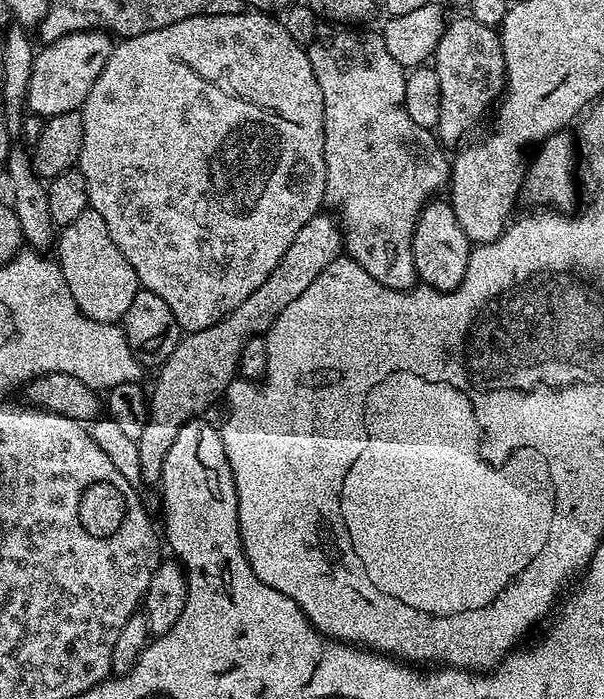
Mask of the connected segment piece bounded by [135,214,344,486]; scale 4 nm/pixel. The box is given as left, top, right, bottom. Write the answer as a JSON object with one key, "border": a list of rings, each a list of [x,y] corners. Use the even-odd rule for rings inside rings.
{"border":[[[317,214],[314,218],[310,218],[310,222],[306,222],[306,226],[302,226],[302,230],[298,230],[294,242],[290,242],[290,250],[286,250],[286,254],[282,254],[282,262],[278,262],[278,266],[274,266],[270,278],[266,278],[266,282],[262,282],[262,286],[258,286],[258,290],[254,290],[254,294],[250,294],[250,298],[246,298],[246,302],[242,302],[229,316],[224,316],[218,322],[214,322],[214,326],[210,326],[206,330],[187,333],[178,342],[174,354],[170,354],[170,358],[166,358],[166,362],[160,365],[155,373],[155,376],[157,375],[156,385],[150,388],[146,430],[142,430],[142,438],[135,440],[140,463],[140,479],[145,485],[147,483],[152,486],[159,485],[162,462],[166,462],[166,453],[174,444],[174,438],[180,427],[186,422],[197,419],[203,413],[200,411],[207,404],[214,403],[219,396],[221,399],[227,393],[228,385],[237,379],[240,355],[246,342],[250,342],[250,338],[255,336],[264,336],[272,327],[273,322],[278,320],[282,313],[287,312],[289,306],[295,304],[296,299],[303,296],[306,289],[311,288],[312,283],[320,279],[323,272],[328,271],[328,267],[341,259],[344,252],[342,229],[333,217],[331,220],[330,217],[324,215]]]}

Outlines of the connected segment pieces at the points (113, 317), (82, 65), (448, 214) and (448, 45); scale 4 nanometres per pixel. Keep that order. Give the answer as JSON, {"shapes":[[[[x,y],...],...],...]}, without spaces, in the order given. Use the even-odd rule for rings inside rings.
{"shapes":[[[[89,206],[74,222],[63,225],[58,232],[59,248],[58,263],[78,310],[82,310],[86,318],[94,318],[94,322],[123,321],[130,302],[134,302],[134,294],[141,292],[142,285],[134,274],[134,266],[126,262],[122,250],[118,250],[114,238],[110,238],[102,214]]],[[[99,30],[66,34],[62,38],[55,40],[53,44],[44,44],[37,51],[34,70],[30,74],[27,111],[47,118],[83,109],[86,98],[90,94],[90,86],[94,86],[98,74],[102,74],[102,66],[106,66],[113,47],[113,37],[109,33]]],[[[433,198],[425,204],[416,223],[412,235],[412,253],[414,254],[414,270],[420,284],[429,284],[439,292],[453,292],[466,278],[466,266],[473,250],[462,226],[458,226],[458,218],[454,218],[454,210],[447,199]]],[[[471,18],[456,20],[453,24],[451,21],[436,47],[434,67],[442,90],[442,110],[438,110],[434,131],[441,145],[459,145],[465,139],[464,132],[470,131],[484,115],[487,117],[493,111],[506,87],[499,31]]]]}

